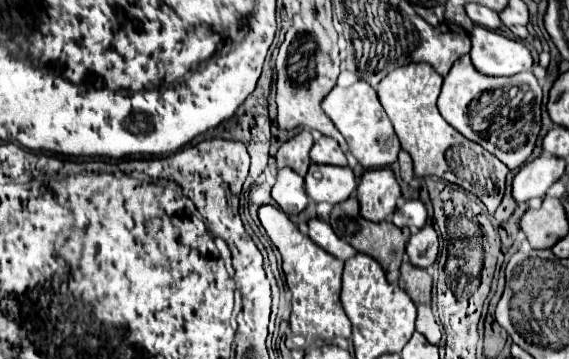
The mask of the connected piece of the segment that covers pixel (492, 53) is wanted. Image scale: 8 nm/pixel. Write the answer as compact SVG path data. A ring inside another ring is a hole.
M474 26L470 36L470 58L478 72L486 76L514 76L518 72L530 70L532 56L522 42L482 26Z

